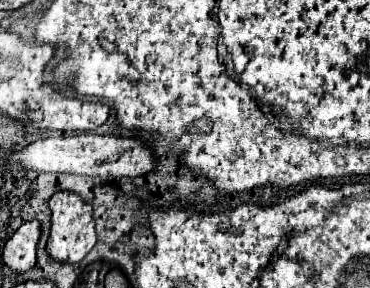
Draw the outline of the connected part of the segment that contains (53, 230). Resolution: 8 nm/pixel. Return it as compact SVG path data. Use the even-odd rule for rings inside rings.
M56 192L50 198L50 212L52 212L52 226L50 226L50 238L46 244L46 252L58 262L70 262L70 264L82 262L84 256L96 244L94 218L92 218L90 204L86 204L78 194Z

